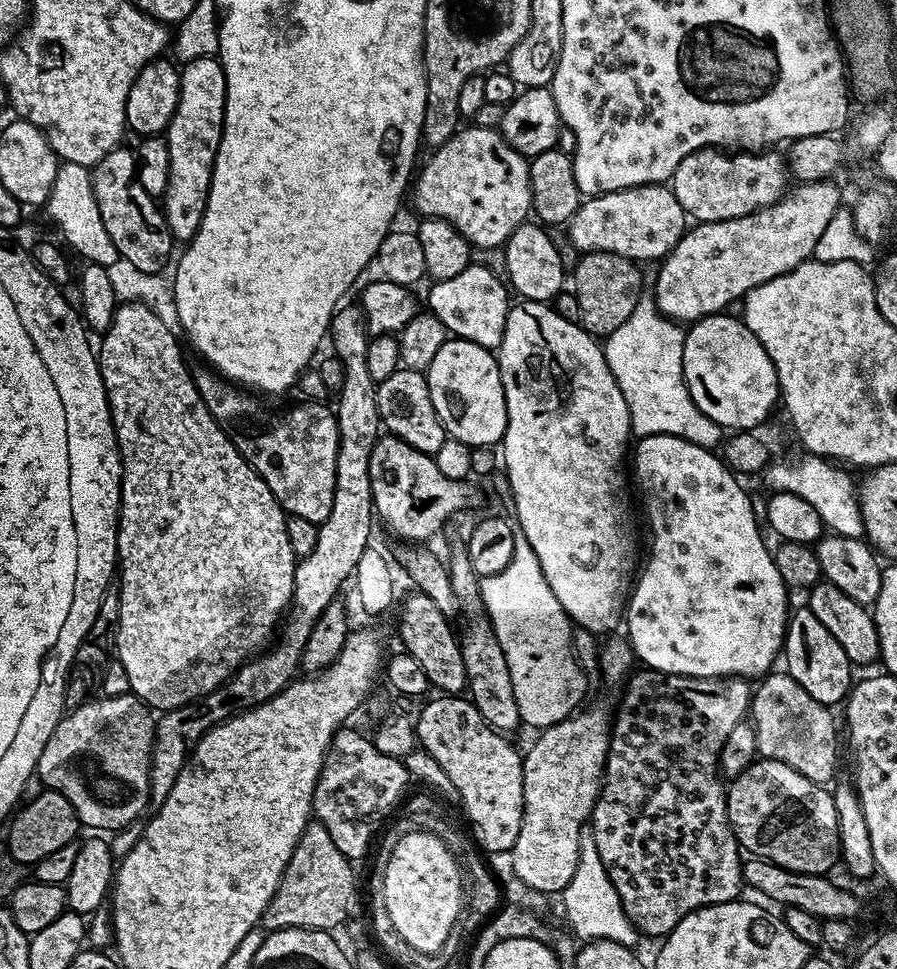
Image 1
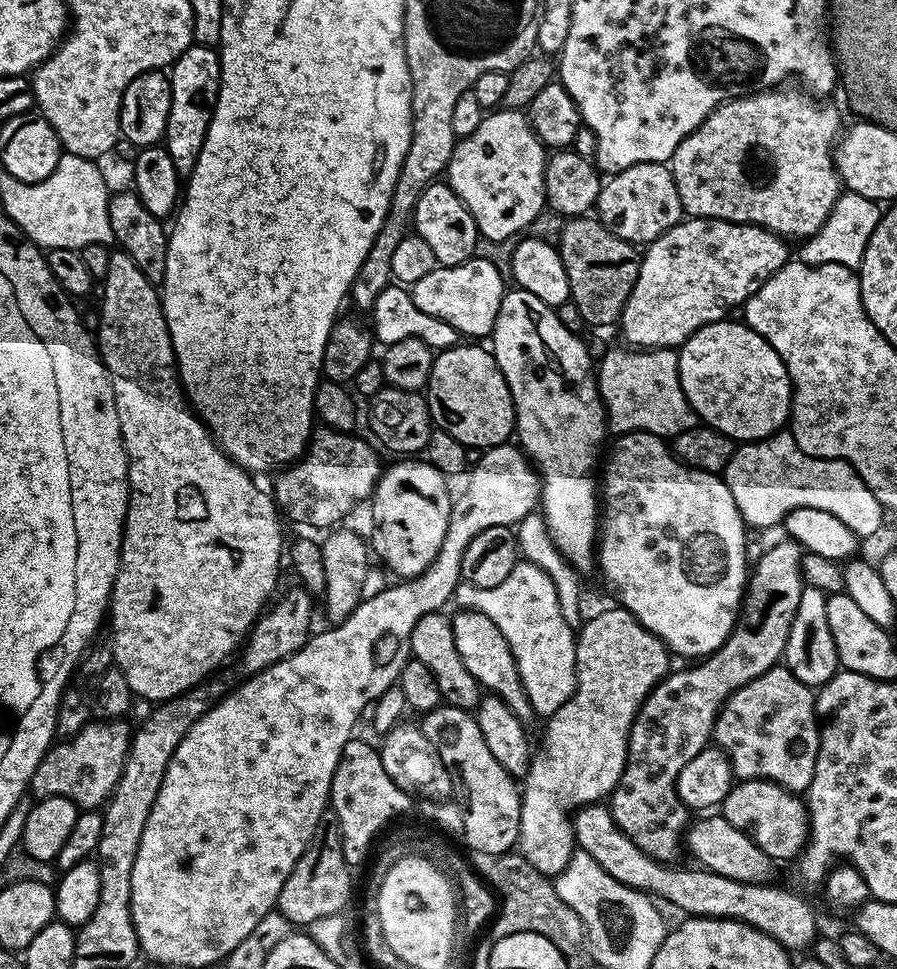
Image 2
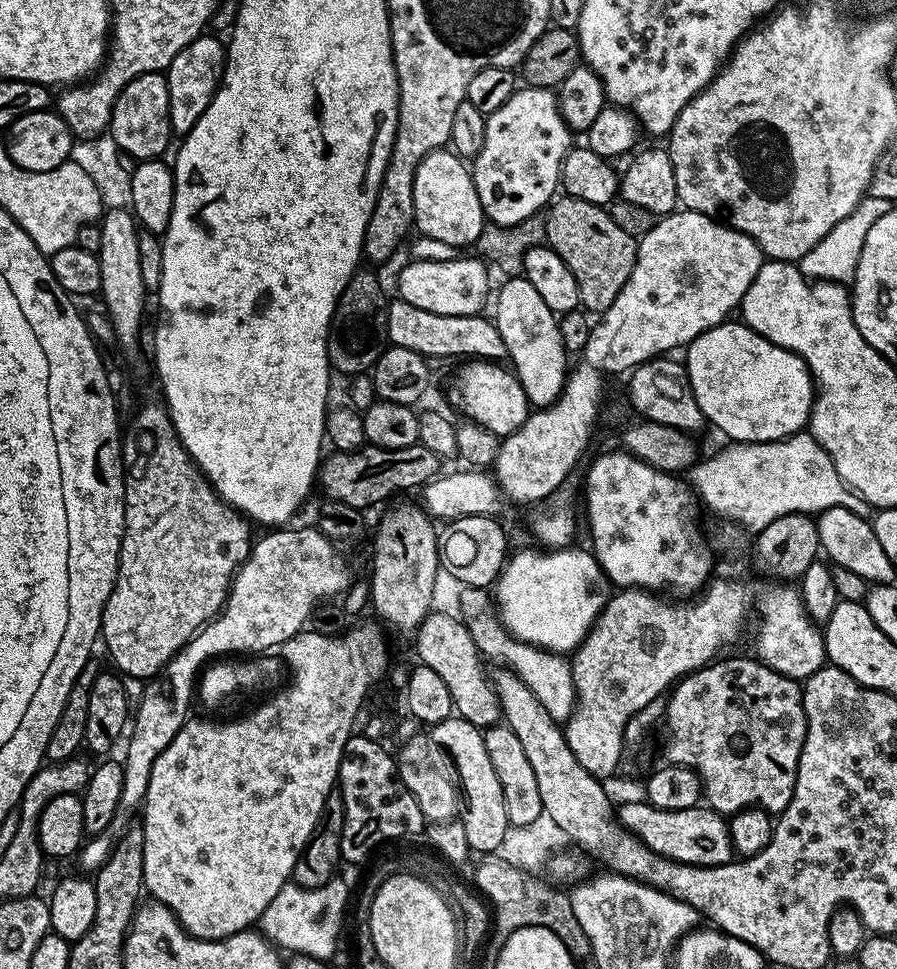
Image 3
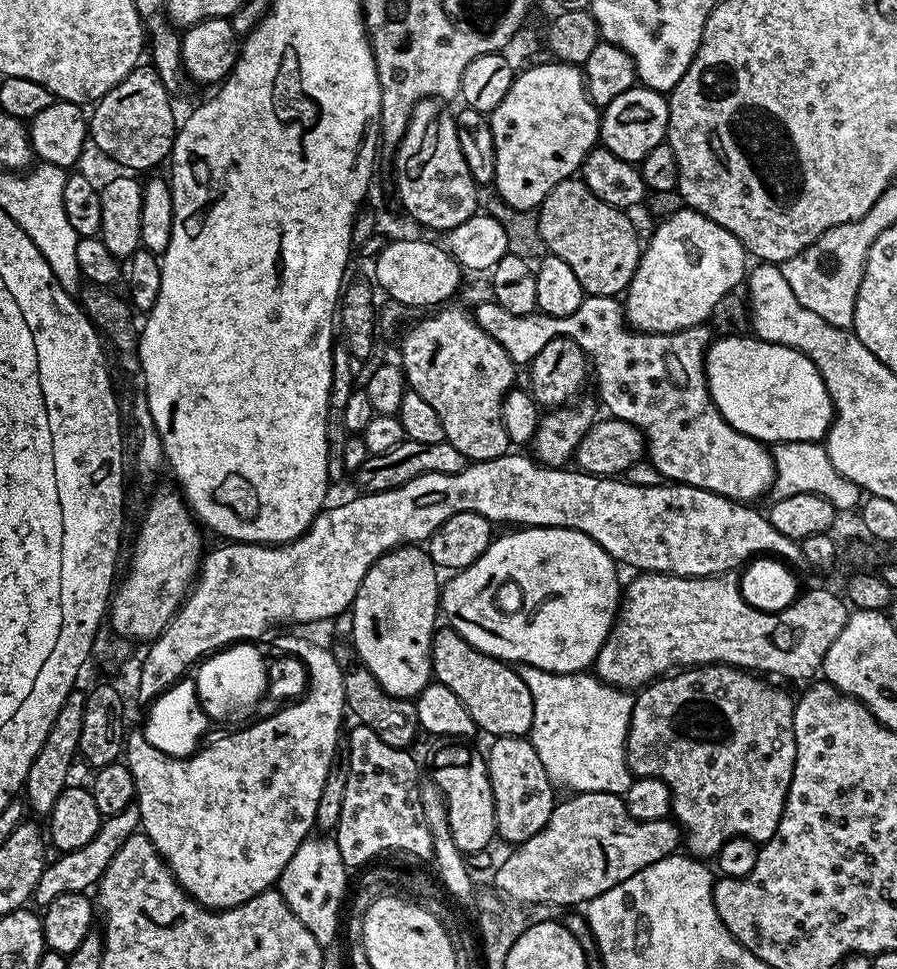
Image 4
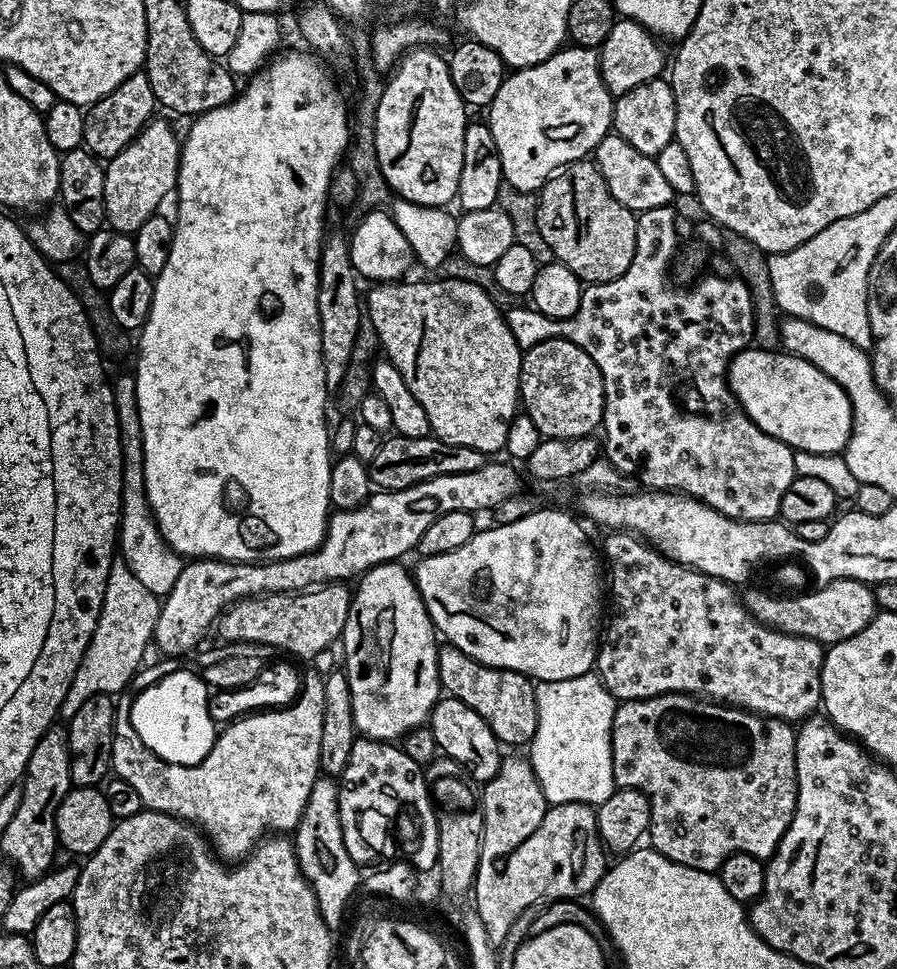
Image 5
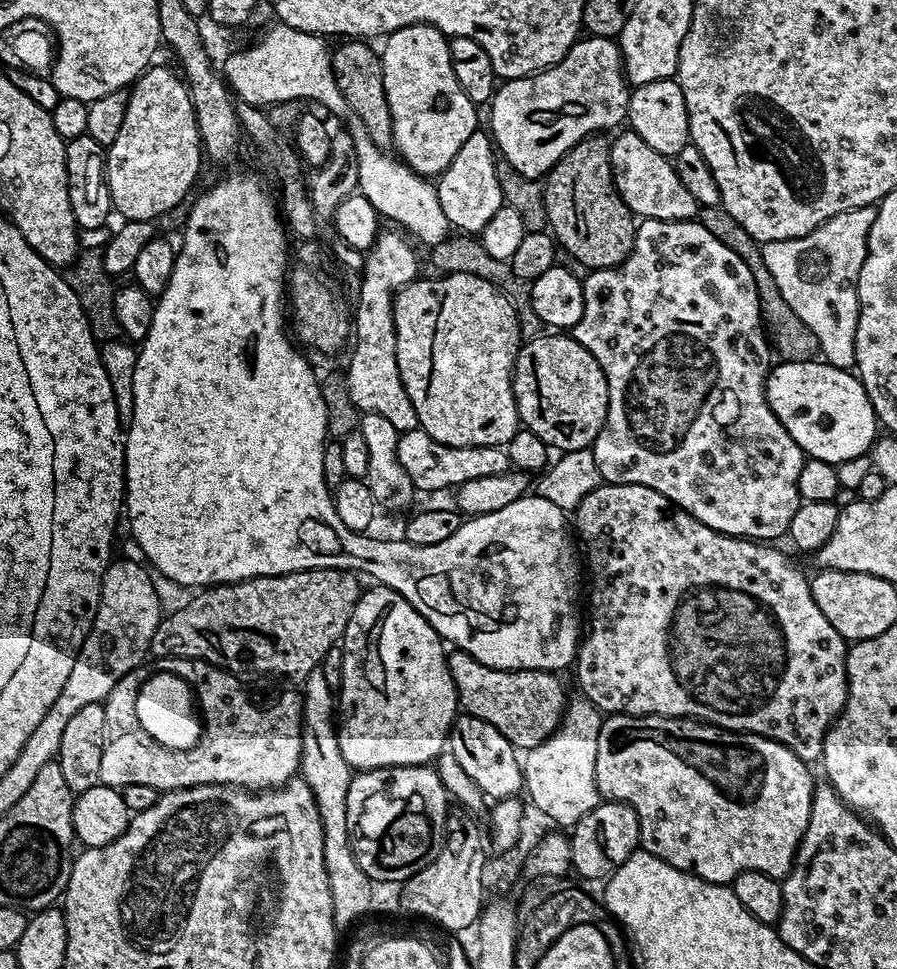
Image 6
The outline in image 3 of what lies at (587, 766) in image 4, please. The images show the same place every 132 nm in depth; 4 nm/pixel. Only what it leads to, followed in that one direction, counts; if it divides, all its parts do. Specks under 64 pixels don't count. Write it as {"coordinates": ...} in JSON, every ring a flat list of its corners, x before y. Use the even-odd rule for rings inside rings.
{"coordinates":[[465,587,461,592,464,593,460,596,458,612,467,624,481,657,488,662,500,659,501,665,511,668,518,678,522,678,522,682,526,682,526,686,530,686,530,690,534,690,534,698,538,698,538,702,546,706,550,718,557,722,566,722,576,707,576,687,572,681,571,663,559,652,523,644,505,632,503,624,498,619,493,597,485,589]]}

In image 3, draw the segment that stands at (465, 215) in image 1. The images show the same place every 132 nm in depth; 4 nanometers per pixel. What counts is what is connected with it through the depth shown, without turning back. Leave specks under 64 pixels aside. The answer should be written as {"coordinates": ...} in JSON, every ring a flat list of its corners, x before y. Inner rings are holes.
{"coordinates":[[517,87,498,110,487,113,486,142,482,142,482,150,470,164,472,181,478,190,485,217,495,224,514,225,539,213,557,195,562,162,568,149,573,147,572,139,574,133,562,118,560,101,551,88]]}

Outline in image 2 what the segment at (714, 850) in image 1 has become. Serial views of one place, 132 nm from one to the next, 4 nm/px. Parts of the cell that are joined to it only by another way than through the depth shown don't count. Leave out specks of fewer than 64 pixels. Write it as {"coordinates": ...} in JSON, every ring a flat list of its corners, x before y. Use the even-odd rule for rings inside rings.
{"coordinates":[[781,538,772,544,760,556,760,561,750,568,748,587,744,593,744,603,736,625,726,643,711,656,701,659,693,668,684,668,681,672,669,671,664,679,652,687,652,692,642,702,638,714,632,723,628,735,628,757,622,770,622,778,612,791,606,807,611,812,616,825,639,846,647,856,661,862,672,862,682,852,682,841,689,827,690,809,684,805,676,793,678,774,682,774,682,766,694,758,703,748,709,747,716,731,716,715,720,707,746,682,754,682,766,670,777,667,781,663,784,647,790,638,790,626,794,622,794,614,798,614,798,602,802,599,805,588,804,576,800,573,802,549,793,540]]}

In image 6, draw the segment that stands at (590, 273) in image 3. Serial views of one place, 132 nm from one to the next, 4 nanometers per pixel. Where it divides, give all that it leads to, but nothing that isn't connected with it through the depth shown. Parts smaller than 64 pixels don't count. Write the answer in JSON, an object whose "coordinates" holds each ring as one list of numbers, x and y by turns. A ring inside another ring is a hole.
{"coordinates":[[603,133,587,136,558,160,543,181,546,223,555,243,592,272,623,264,633,248,638,227,613,186,610,144]]}

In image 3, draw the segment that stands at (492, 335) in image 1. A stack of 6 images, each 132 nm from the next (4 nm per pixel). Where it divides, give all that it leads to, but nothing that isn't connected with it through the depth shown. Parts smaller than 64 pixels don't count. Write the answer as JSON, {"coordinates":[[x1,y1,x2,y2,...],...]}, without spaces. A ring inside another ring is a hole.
{"coordinates":[[409,259,408,265,396,276,396,288,399,299,410,302,410,306,419,306,421,310,430,310,430,314,458,314,459,316,478,316,485,311,484,303,489,303,488,270,489,265,483,259,447,260,446,262,422,262]]}

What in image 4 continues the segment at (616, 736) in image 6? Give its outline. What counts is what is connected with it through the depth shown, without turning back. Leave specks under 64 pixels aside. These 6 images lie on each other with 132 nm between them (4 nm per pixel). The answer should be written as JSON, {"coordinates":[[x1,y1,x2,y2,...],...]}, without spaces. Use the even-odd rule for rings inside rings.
{"coordinates":[[706,664,689,666,675,674,657,678,635,693,636,701,634,702,634,710,630,714,630,726,624,747,628,768,632,771,633,777,653,776,666,782,672,795,671,815,674,817,675,823,683,829,683,847,686,849,687,855,693,858,715,857,720,853,726,841,735,836,745,836,757,842,767,842,772,839,774,830,778,830,778,822,784,813,784,803,788,797,788,787,792,781,792,771,796,761,796,743,794,742,794,710,796,705,793,697,788,697,782,689,775,688,774,685,767,684,767,682,772,683,759,675,731,664]]}

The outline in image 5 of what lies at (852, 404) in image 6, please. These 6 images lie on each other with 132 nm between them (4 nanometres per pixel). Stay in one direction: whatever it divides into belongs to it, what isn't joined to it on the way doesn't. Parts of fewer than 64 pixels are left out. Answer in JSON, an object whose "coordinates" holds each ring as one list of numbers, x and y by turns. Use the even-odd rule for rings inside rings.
{"coordinates":[[749,346,739,352,728,367,726,377,733,397,744,412,766,434,788,444,796,452,813,452,814,454,843,453,852,433,852,407,850,398,834,378,826,378,818,366,806,362,797,356,790,356,783,350,769,350]]}

